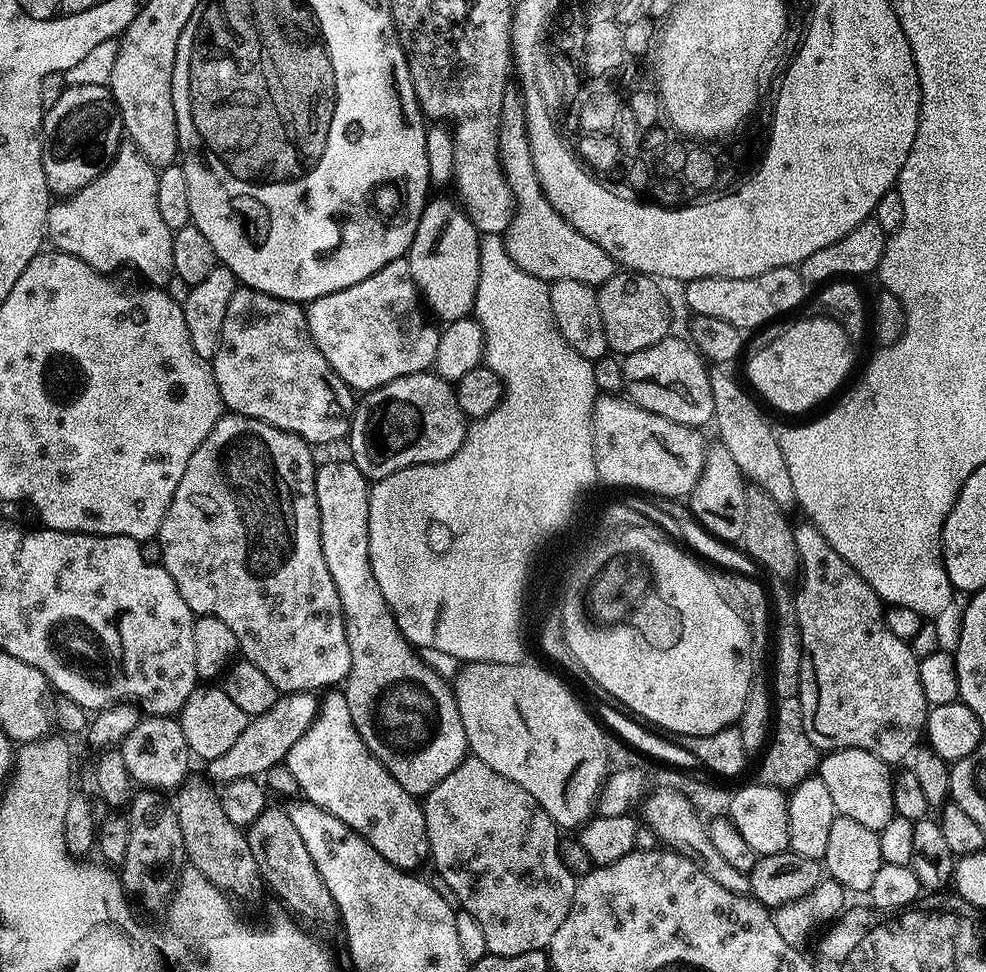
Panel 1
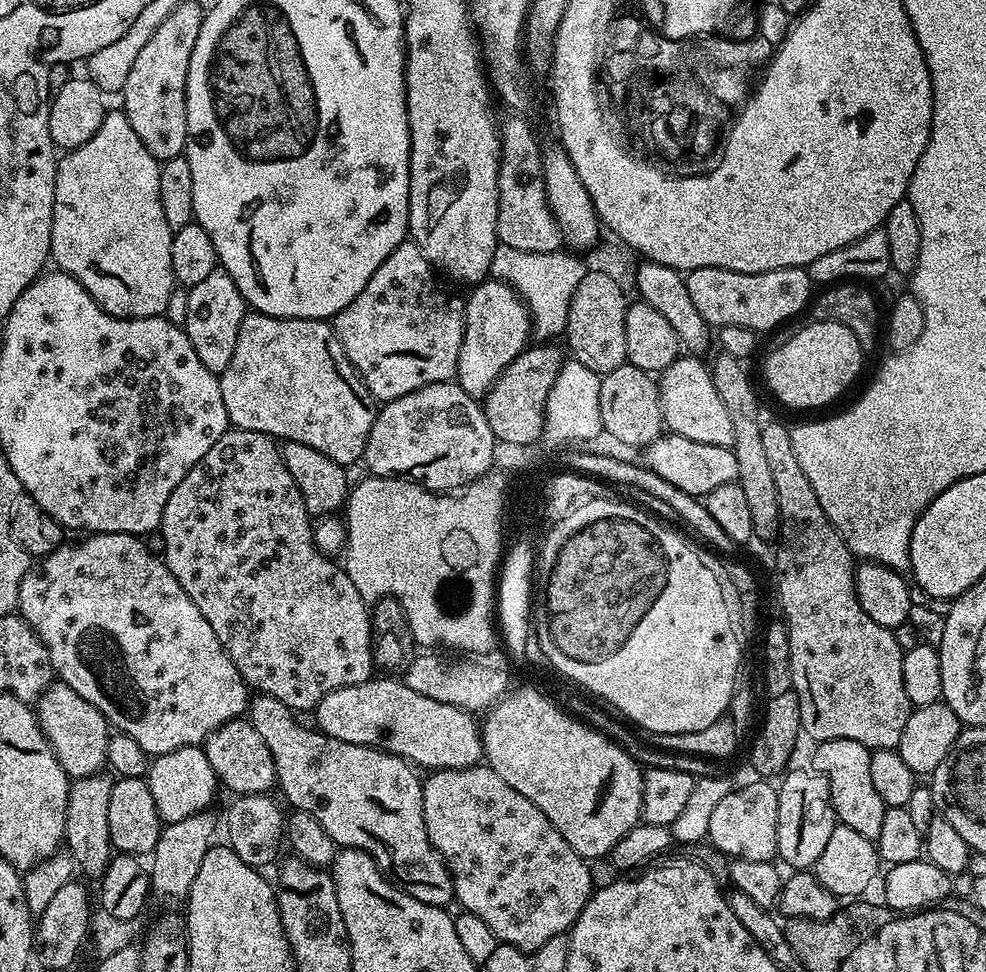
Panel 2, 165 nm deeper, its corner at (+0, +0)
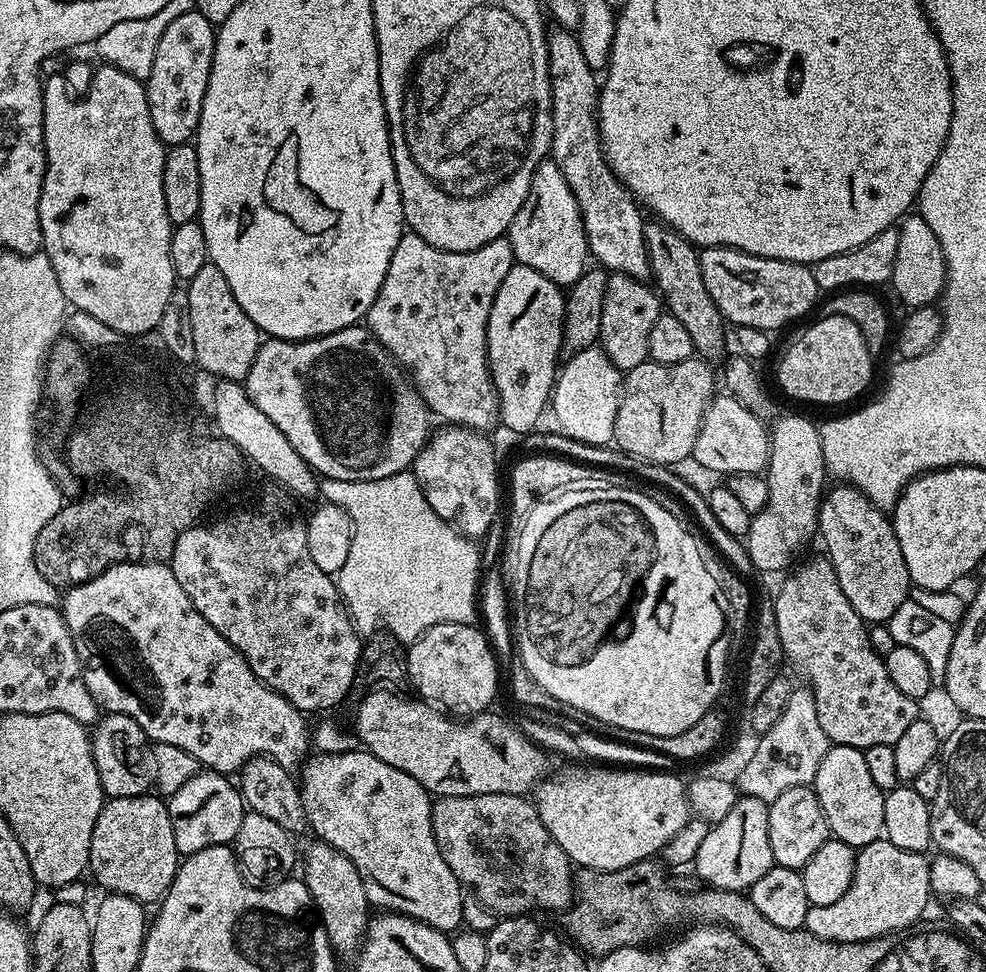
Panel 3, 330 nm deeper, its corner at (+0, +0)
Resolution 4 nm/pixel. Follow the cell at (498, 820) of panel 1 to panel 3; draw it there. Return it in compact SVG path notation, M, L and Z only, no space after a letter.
M474 794L473 796L442 796L433 803L432 806L432 829L434 838L438 842L438 850L442 858L446 858L446 866L456 875L465 889L472 888L472 892L489 908L492 912L497 912L497 917L522 916L535 913L535 908L540 908L545 904L548 908L560 908L564 910L571 905L574 899L574 868L570 863L566 850L554 842L554 838L546 830L546 826L540 820L536 812L536 805L531 799L515 796L514 794Z

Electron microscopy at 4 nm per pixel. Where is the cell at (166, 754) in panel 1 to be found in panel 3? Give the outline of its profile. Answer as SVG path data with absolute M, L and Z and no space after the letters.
M200 770L196 776L190 778L176 793L167 797L170 826L174 826L174 846L181 857L194 854L198 850L206 850L206 846L219 844L231 845L238 834L238 826L242 826L242 818L246 811L244 799L240 797L239 787L232 784L227 775L211 770Z

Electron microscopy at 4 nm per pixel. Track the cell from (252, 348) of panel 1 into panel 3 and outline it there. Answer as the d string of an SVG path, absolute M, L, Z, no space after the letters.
M364 326L343 328L334 334L326 334L313 340L265 339L254 358L254 366L250 366L246 387L254 406L258 406L258 410L262 410L262 414L266 414L266 418L270 418L270 422L274 422L278 430L282 430L290 446L294 446L294 450L302 454L302 458L311 466L313 472L319 474L324 480L377 480L378 478L390 478L399 472L407 472L411 469L412 463L416 461L416 455L424 448L424 443L427 442L434 428L433 413L429 412L427 404L416 391L416 385L412 383L404 369L392 359L392 355Z

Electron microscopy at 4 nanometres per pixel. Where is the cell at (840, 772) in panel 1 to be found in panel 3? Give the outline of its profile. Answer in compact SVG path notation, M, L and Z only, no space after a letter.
M832 744L818 766L814 787L822 806L822 814L826 814L828 831L835 839L859 850L884 836L886 793L878 790L861 749L845 744Z

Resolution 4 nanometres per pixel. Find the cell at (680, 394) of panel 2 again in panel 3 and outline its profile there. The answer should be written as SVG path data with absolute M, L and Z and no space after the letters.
M731 394L713 395L704 412L704 421L691 454L708 472L721 472L724 478L738 474L763 473L768 466L769 429L761 417L755 416Z

